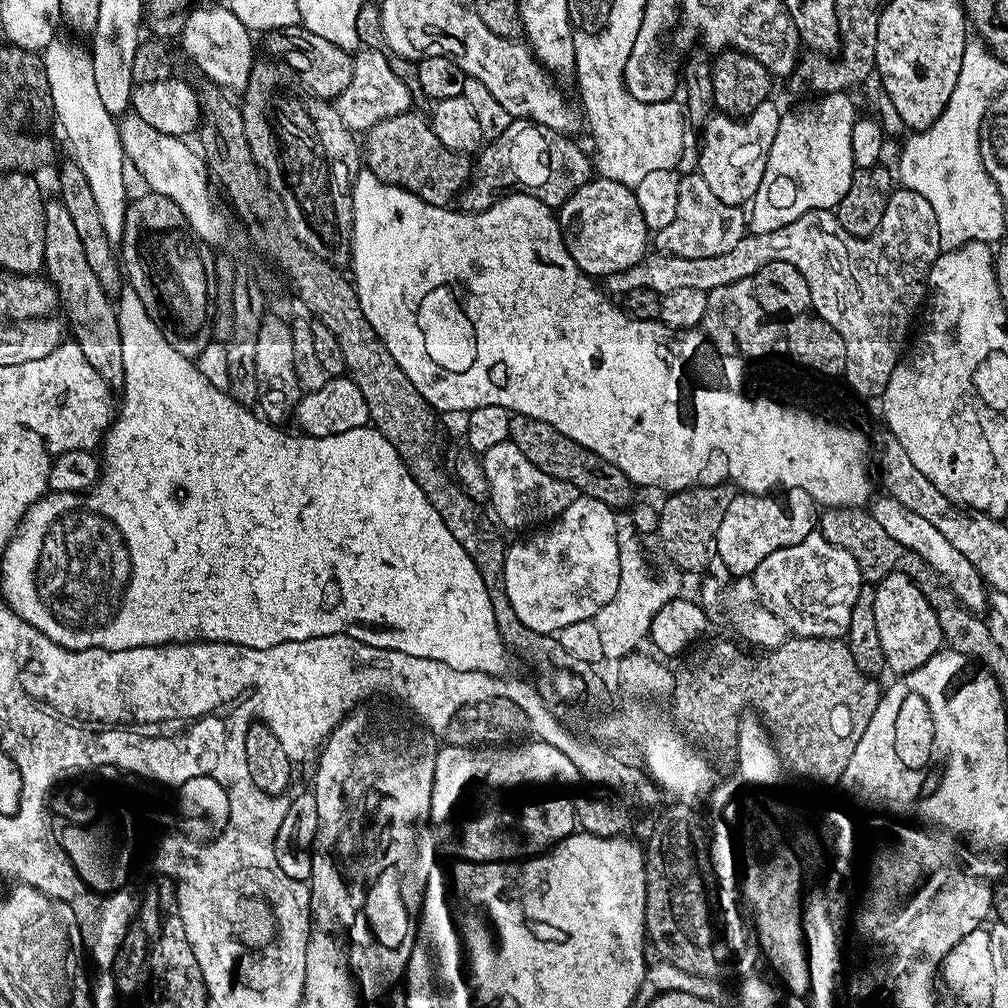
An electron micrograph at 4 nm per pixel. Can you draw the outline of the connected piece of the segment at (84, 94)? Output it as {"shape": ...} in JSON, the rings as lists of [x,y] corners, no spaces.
{"shape":[[[57,38],[44,47],[42,57],[53,98],[55,123],[60,124],[76,155],[73,156],[74,163],[82,170],[82,174],[86,174],[86,182],[90,182],[90,191],[94,194],[94,203],[98,205],[98,215],[102,218],[102,230],[106,230],[106,238],[110,238],[114,246],[119,245],[130,203],[128,188],[124,185],[126,157],[117,121],[106,110],[106,106],[102,106],[102,98],[98,95],[91,51],[72,40]]]}

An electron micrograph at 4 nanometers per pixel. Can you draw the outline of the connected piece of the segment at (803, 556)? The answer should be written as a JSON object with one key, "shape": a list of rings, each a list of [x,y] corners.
{"shape":[[[813,534],[794,546],[786,546],[782,550],[774,550],[758,562],[758,566],[750,573],[754,586],[760,591],[760,599],[772,611],[777,612],[786,622],[789,633],[793,637],[826,638],[838,640],[848,635],[850,618],[854,606],[858,602],[858,594],[862,587],[862,577],[858,570],[858,562],[846,550],[834,546],[825,536]]]}

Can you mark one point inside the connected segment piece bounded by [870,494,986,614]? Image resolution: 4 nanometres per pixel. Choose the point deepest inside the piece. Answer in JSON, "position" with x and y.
{"position":[912,530]}

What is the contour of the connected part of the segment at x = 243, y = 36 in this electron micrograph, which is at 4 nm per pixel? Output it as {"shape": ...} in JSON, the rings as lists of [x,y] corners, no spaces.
{"shape":[[[227,6],[215,8],[193,8],[186,18],[178,43],[192,64],[204,75],[205,81],[211,82],[221,90],[236,88],[243,90],[252,73],[254,55],[252,56],[253,33],[234,16]]]}

